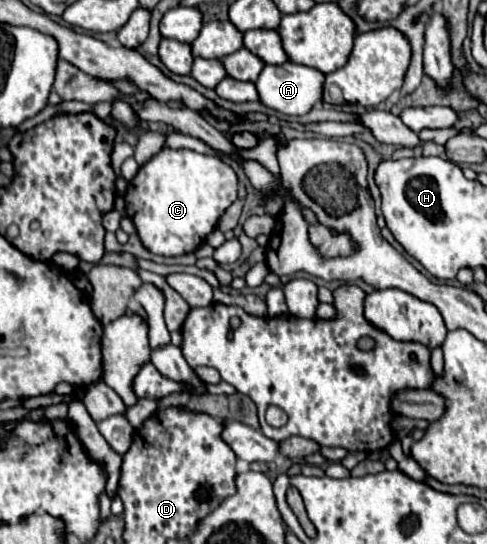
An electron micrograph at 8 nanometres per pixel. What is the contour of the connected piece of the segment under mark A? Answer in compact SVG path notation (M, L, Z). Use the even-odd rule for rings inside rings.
M286 62L280 66L264 66L260 78L256 80L260 102L272 110L278 110L286 116L300 116L310 112L310 108L322 100L324 94L324 74L316 68L302 66L296 62Z

